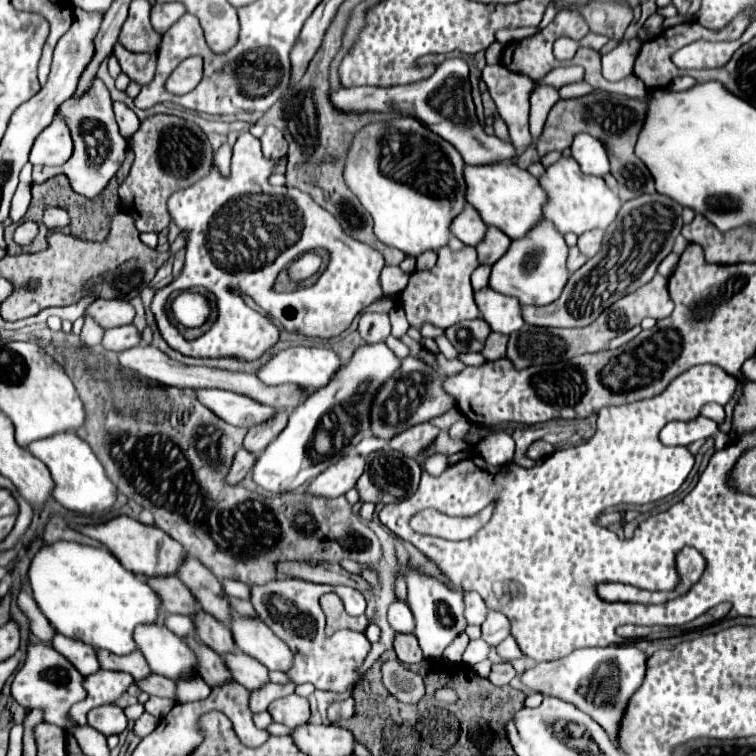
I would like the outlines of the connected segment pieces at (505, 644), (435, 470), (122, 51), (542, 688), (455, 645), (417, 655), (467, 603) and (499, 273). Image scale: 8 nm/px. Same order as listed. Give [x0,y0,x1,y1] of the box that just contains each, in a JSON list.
[[496,636,524,658],[420,452,448,476],[114,44,156,86],[520,646,646,738],[442,632,469,664],[394,634,424,664],[464,590,488,624],[488,218,570,306]]

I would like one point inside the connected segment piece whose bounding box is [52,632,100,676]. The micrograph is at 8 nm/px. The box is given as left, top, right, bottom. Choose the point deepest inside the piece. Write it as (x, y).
(83, 657)

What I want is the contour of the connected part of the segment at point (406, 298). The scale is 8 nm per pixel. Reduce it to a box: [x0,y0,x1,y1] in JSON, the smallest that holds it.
[400,246,478,330]

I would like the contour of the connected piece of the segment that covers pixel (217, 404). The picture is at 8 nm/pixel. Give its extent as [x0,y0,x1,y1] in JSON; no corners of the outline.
[194,388,274,428]

